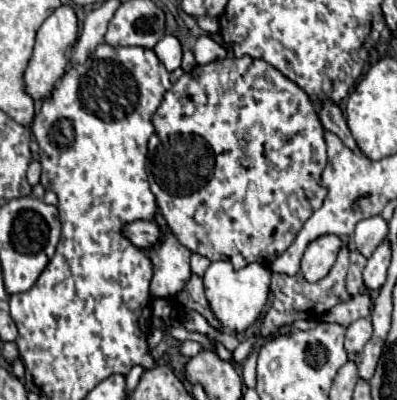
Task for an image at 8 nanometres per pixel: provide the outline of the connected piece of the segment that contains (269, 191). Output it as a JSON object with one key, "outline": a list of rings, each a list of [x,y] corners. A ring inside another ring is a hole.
{"outline":[[[226,57],[222,61],[212,61],[210,65],[196,65],[192,71],[184,73],[170,91],[166,91],[166,97],[162,97],[162,103],[154,115],[154,133],[148,141],[148,181],[152,187],[152,193],[156,195],[158,207],[172,231],[172,235],[188,247],[192,253],[204,255],[210,261],[230,261],[234,269],[242,269],[250,263],[260,263],[264,267],[270,267],[276,257],[280,257],[294,241],[296,233],[302,229],[306,219],[318,209],[326,197],[326,189],[320,185],[322,169],[326,167],[326,141],[324,141],[324,127],[318,119],[316,107],[310,101],[310,97],[288,77],[278,73],[278,69],[266,65],[262,59],[252,57]]]}

